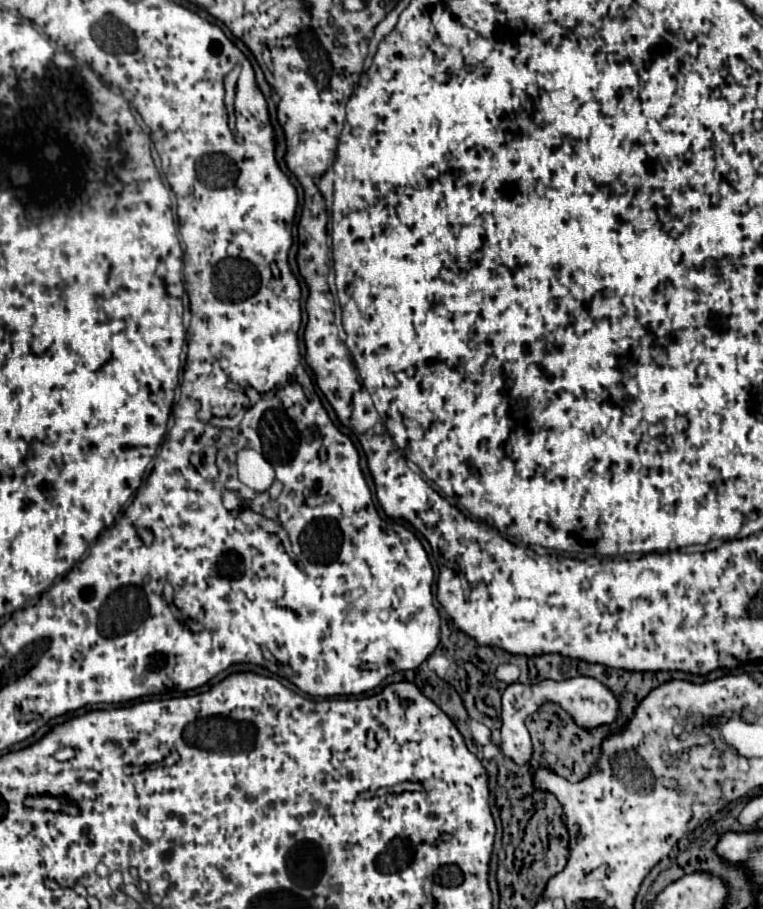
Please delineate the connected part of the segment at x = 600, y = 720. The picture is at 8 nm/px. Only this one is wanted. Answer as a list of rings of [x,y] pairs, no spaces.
[[[573,677],[573,679],[565,679],[565,681],[543,681],[543,683],[534,685],[513,683],[503,692],[501,749],[517,765],[529,763],[529,759],[533,755],[533,743],[531,743],[529,731],[523,721],[527,715],[535,713],[546,702],[559,704],[573,717],[573,721],[577,721],[577,725],[581,725],[581,729],[595,729],[601,725],[611,725],[619,715],[619,701],[617,701],[615,693],[593,677]]]

